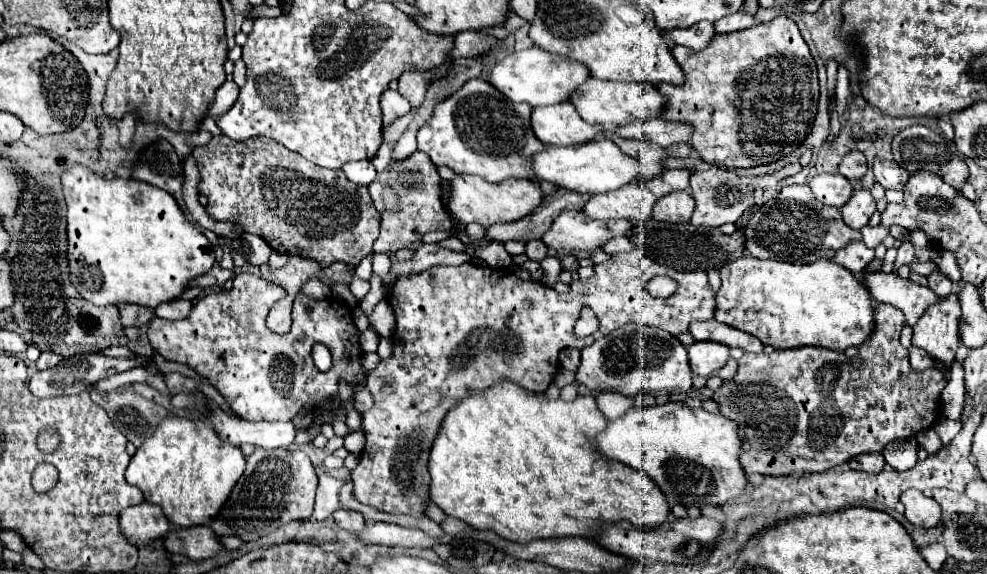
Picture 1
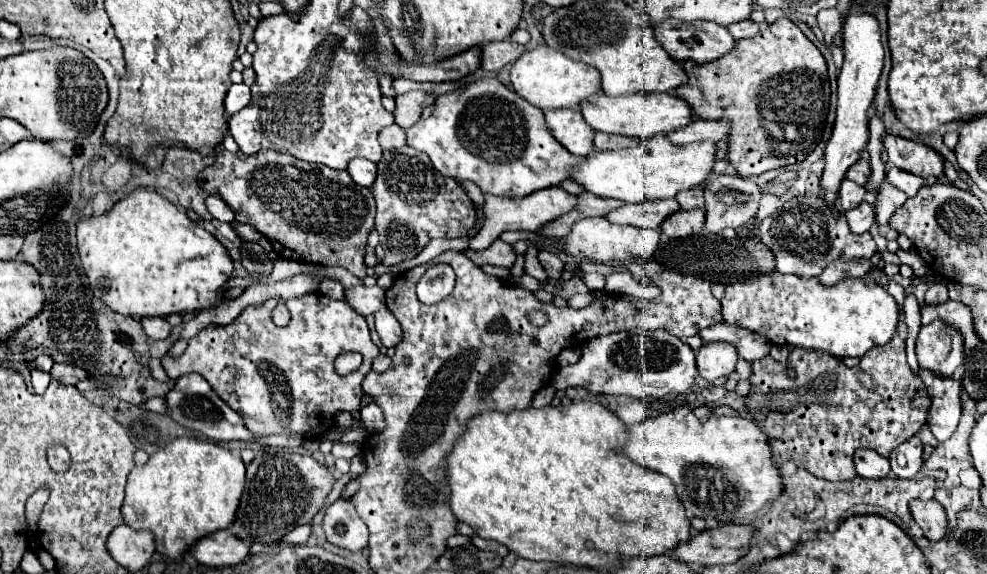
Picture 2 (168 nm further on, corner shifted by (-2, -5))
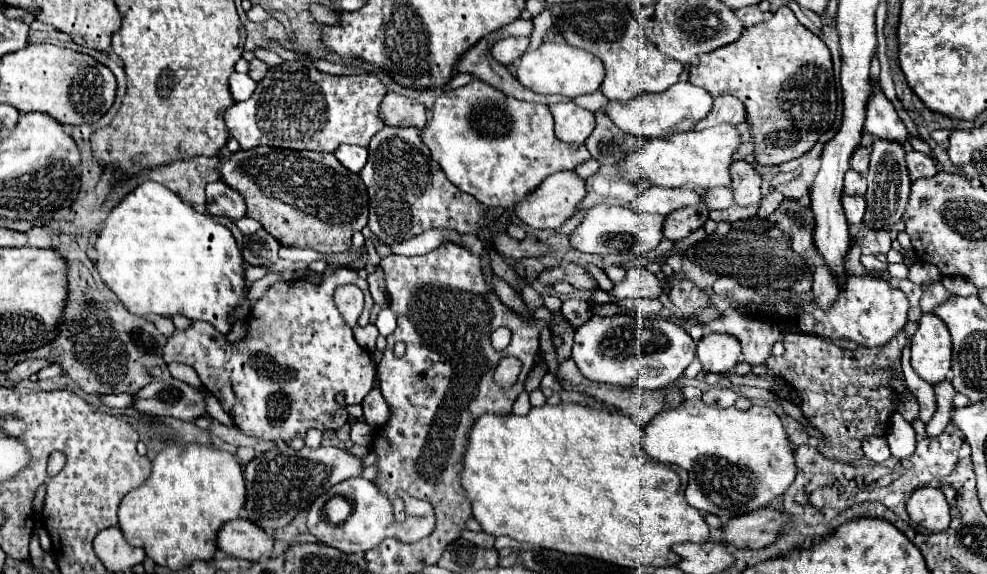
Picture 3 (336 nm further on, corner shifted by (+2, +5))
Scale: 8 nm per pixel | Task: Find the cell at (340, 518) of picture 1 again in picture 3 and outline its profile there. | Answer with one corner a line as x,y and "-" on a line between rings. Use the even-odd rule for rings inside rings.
352,477
352,479
346,479
338,485
334,485
328,493
324,493
322,497
318,497
316,501
312,503
310,511
308,511
308,531
324,545
330,545
330,547
336,547
344,553
366,553
370,551
372,547
380,545
382,539
390,537
394,533
394,509
392,509
392,503
388,501
388,497
384,497
384,493
380,493
376,489
376,485
364,477
-
332,495
342,495
346,499
352,501
354,509
350,513
350,517
340,523
340,525
332,525
326,515
322,513
322,505
326,503
326,499
330,499

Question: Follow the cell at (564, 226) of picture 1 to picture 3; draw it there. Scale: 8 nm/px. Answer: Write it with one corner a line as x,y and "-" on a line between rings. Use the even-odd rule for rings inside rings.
596,205
588,209
582,223
574,229
570,235
570,243
574,249
584,253
598,253
598,255
646,255
658,247
662,241
662,225
664,215
652,215
652,213
636,213
636,209
630,207
608,207
608,205

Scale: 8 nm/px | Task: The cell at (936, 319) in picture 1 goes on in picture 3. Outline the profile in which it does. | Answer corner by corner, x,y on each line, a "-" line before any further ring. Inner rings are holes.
924,313
920,327
912,337
910,365
924,381
936,385
950,375
952,341
944,321
932,313

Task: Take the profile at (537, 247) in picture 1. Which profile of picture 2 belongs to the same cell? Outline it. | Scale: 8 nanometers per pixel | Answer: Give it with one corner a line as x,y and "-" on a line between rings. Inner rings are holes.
540,249
540,253
538,253
538,259
540,259
542,267
546,269
548,277
556,277
556,279
560,279
564,263
558,259
558,255
556,255
556,253
552,253
552,251
546,251
546,249

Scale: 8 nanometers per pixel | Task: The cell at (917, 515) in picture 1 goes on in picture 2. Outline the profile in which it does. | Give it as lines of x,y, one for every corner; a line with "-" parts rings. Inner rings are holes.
914,499
910,503
910,513
912,513
912,519
918,523
918,527
924,531
924,537
928,537
932,541
938,541
944,537
944,533
946,533
946,511
938,501

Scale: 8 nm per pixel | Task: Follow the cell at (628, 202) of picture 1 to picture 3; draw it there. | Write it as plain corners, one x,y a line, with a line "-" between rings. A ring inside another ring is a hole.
652,187
636,199
632,205
638,211
648,211
648,213
660,213
660,215
670,215
676,209
690,207
702,203
700,195
690,189
690,187
680,187
680,189
662,189
662,187

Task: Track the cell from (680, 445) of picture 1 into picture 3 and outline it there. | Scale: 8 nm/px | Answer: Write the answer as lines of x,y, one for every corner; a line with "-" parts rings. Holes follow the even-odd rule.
688,399
678,409
662,411
644,431
642,445
652,459
674,463
688,471
686,501
722,521
768,507
796,477
792,443
780,417
764,405
740,411
736,407
716,409
704,405
702,399

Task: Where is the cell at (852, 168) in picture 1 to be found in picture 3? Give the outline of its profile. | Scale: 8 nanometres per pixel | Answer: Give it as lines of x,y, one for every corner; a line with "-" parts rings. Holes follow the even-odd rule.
858,147
850,157
850,167
862,175
868,173
868,163
870,163
870,153
866,147

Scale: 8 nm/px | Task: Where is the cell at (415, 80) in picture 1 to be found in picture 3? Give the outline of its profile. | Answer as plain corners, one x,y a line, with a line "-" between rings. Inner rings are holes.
388,93
380,103
380,115
384,117
384,125
390,127
418,127
426,125
426,109
408,99
406,95

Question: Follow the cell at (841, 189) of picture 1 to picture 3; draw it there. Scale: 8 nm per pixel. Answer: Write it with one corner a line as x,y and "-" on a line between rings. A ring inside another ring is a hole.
850,169
844,179
844,193
846,195
864,195
866,193
866,179
860,173
856,173
854,169

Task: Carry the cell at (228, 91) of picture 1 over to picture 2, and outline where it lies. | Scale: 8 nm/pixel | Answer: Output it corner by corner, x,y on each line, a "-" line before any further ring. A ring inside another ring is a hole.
232,85
226,99
224,99
224,109
228,115
238,113
240,109
244,109
250,103
250,87
242,85

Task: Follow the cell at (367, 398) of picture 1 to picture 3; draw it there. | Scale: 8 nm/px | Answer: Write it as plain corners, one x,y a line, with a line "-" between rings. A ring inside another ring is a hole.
372,389
364,397
362,407
364,407
364,419
366,419
366,423
372,429
382,429
384,421
388,421
388,403
384,401
380,389

